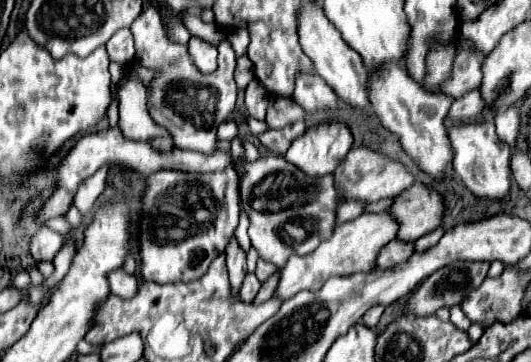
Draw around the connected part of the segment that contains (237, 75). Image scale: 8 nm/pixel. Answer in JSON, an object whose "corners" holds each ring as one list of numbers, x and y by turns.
{"corners":[[246,55,238,57,238,65,236,65,236,71,234,71,234,81,236,81,236,85,238,85,238,91,242,93,252,79,254,79,252,61,250,61]]}

